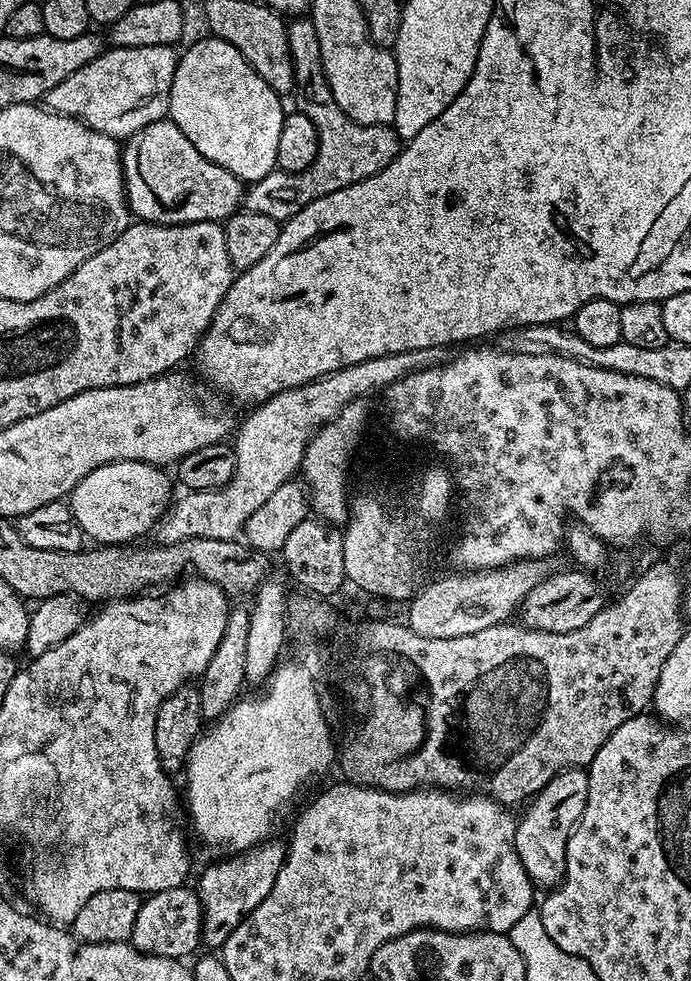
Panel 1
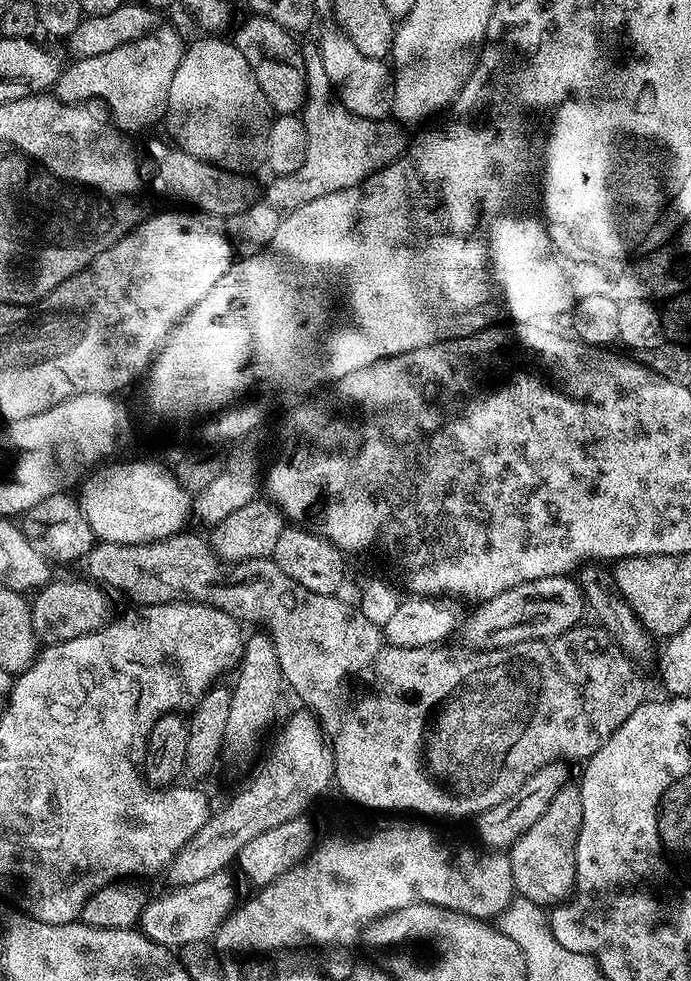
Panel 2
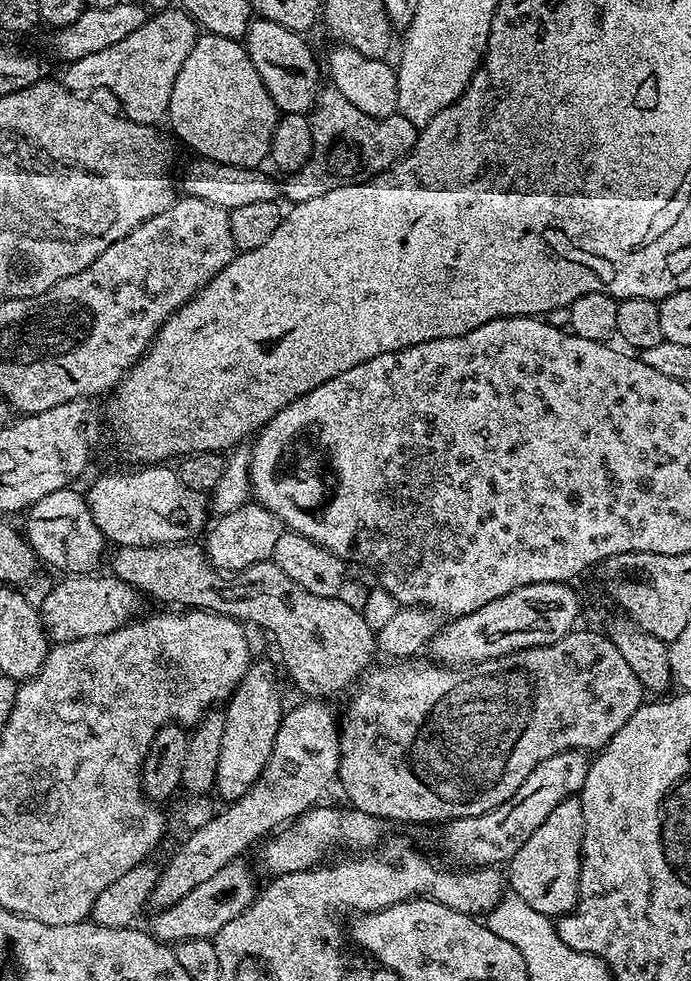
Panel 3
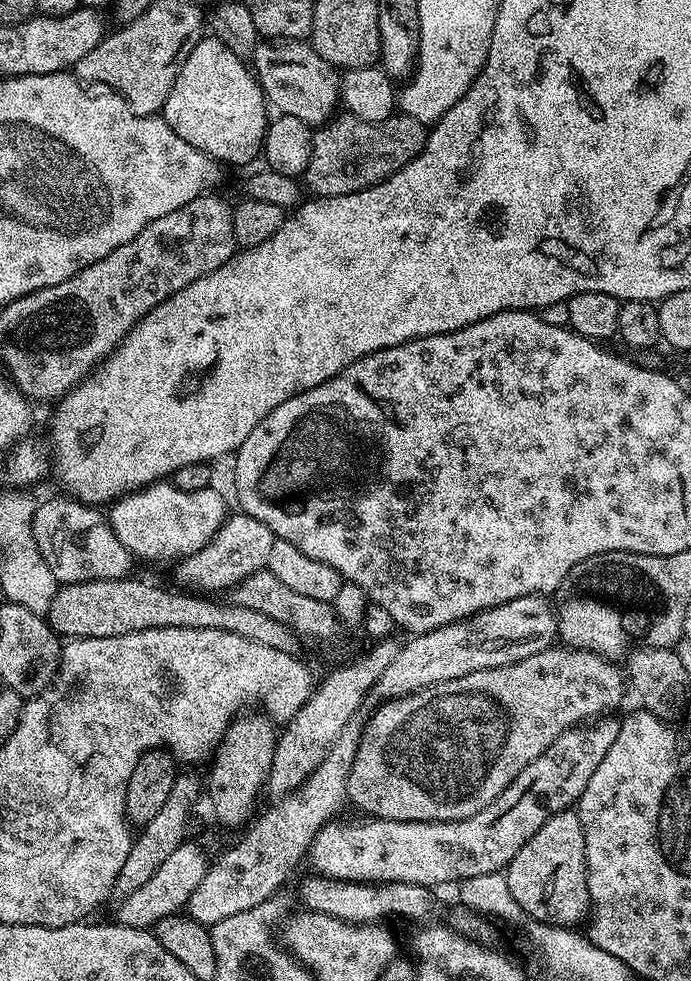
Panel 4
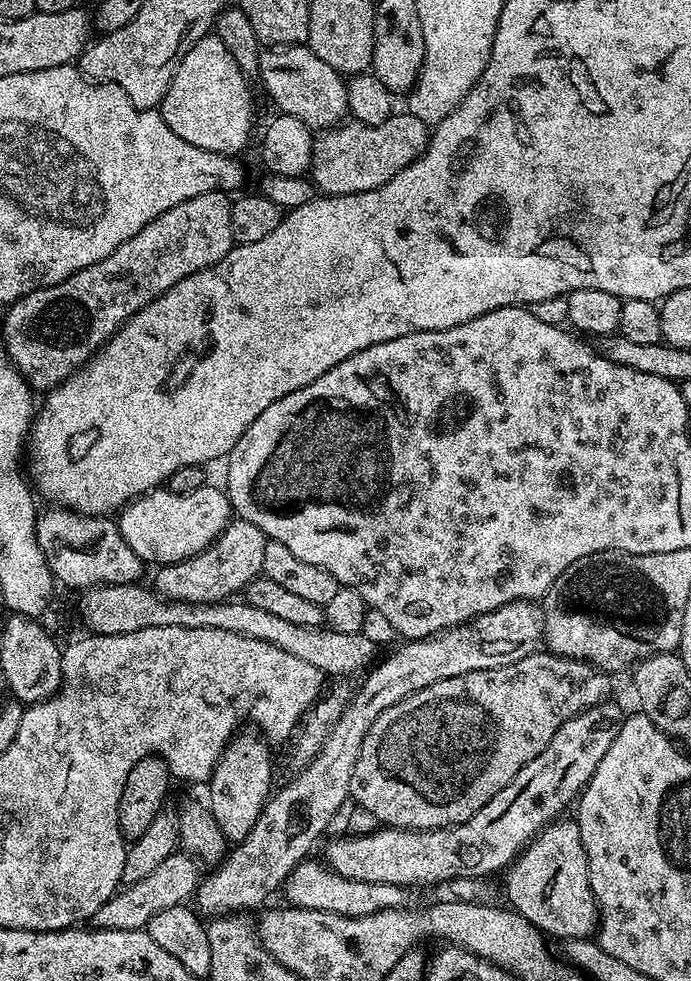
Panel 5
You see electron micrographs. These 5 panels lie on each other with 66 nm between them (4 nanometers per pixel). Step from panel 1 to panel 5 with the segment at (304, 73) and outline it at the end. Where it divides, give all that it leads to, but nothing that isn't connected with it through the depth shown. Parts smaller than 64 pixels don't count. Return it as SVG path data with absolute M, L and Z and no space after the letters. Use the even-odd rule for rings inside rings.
M407 111L394 114L386 122L378 126L369 124L358 124L355 122L341 122L335 128L325 128L312 141L312 166L310 169L310 179L317 189L326 196L345 196L351 192L365 192L374 190L394 174L406 170L421 154L426 150L430 135L429 125L422 122L422 118L414 118Z

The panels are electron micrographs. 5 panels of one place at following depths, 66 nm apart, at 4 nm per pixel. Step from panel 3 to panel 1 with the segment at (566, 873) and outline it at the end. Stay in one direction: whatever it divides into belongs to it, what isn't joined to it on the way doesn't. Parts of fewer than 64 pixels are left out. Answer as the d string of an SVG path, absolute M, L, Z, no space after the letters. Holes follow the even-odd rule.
M568 768L550 778L543 790L531 797L524 817L516 820L518 858L522 858L522 866L537 889L551 890L563 880L566 870L566 842L580 823L586 810L587 797L587 771L584 768Z

